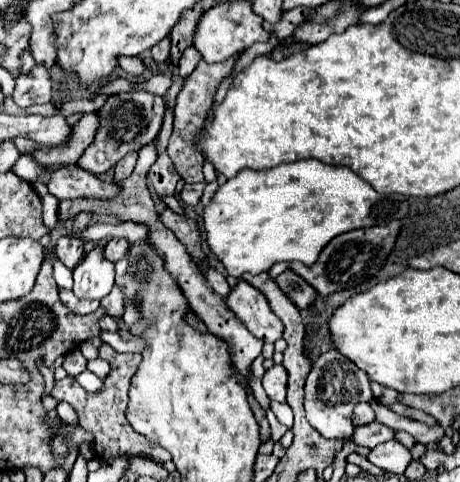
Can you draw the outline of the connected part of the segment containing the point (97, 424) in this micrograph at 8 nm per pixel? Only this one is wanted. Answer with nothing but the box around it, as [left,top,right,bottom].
[51,343,171,463]

